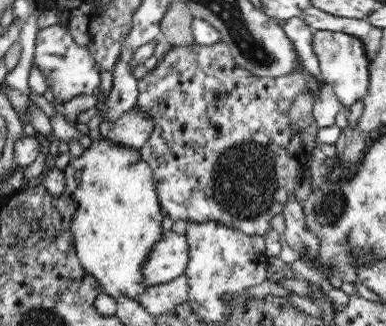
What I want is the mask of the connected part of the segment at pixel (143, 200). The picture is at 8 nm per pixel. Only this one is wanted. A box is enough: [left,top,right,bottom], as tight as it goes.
[64,140,164,303]

